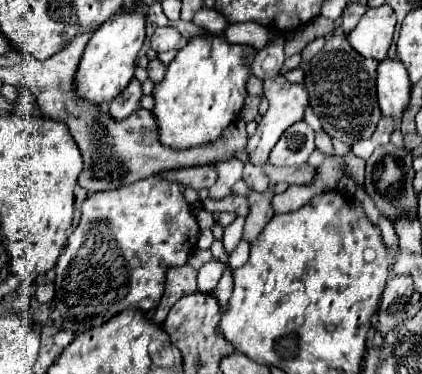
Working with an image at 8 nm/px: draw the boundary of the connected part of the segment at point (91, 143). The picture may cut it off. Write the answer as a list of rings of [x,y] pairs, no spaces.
[[[90,34],[78,36],[64,50],[60,50],[58,54],[42,62],[28,54],[22,54],[22,60],[18,62],[22,82],[34,94],[42,114],[46,118],[64,122],[72,138],[76,140],[80,154],[84,158],[84,170],[80,172],[80,178],[78,178],[78,184],[82,188],[86,188],[88,192],[114,190],[120,186],[130,186],[148,176],[162,174],[168,170],[178,170],[184,166],[216,166],[218,162],[232,160],[238,150],[246,150],[248,134],[244,128],[244,120],[232,122],[222,132],[222,136],[216,138],[214,142],[208,142],[196,148],[176,150],[160,142],[158,124],[156,124],[156,116],[152,114],[152,110],[140,108],[124,120],[114,120],[110,112],[104,112],[98,104],[80,98],[74,88],[74,78],[76,78],[78,64],[80,64],[80,58],[84,54],[88,40],[90,40]]]

